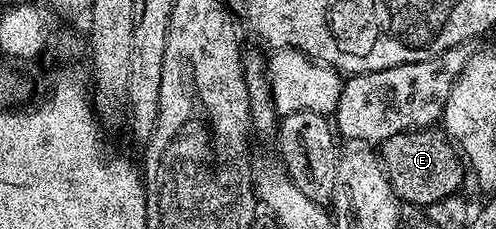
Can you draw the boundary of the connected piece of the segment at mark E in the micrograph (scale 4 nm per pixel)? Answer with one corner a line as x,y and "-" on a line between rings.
441,128
415,129
381,142
380,160
399,202
425,207
459,192
464,165

